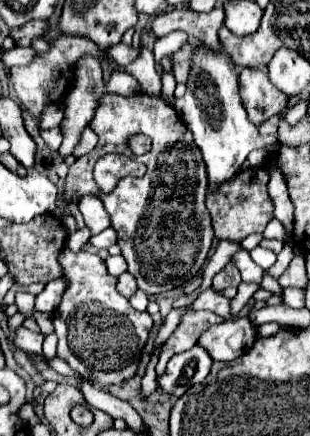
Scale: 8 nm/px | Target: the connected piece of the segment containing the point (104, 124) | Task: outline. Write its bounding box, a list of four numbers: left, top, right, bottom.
[66,93,214,295]

